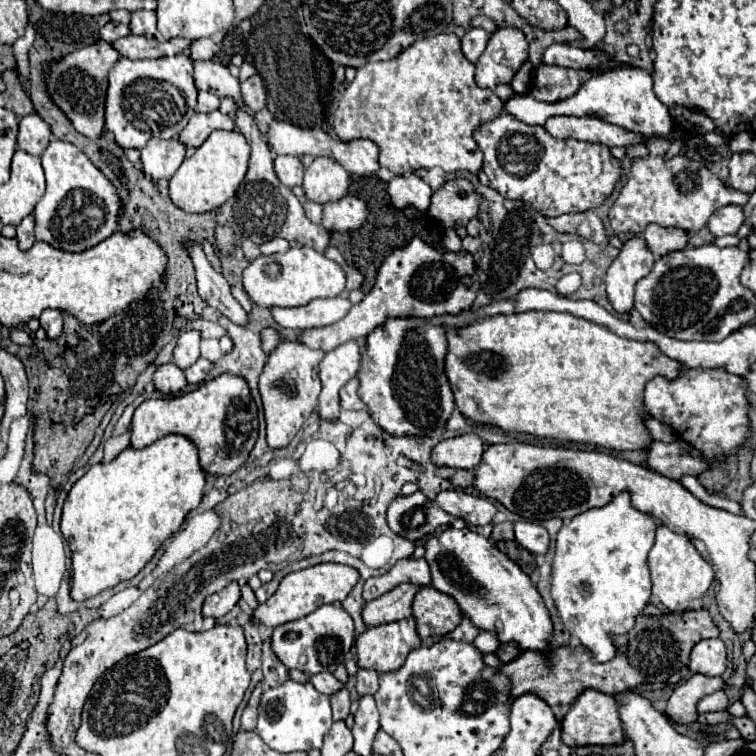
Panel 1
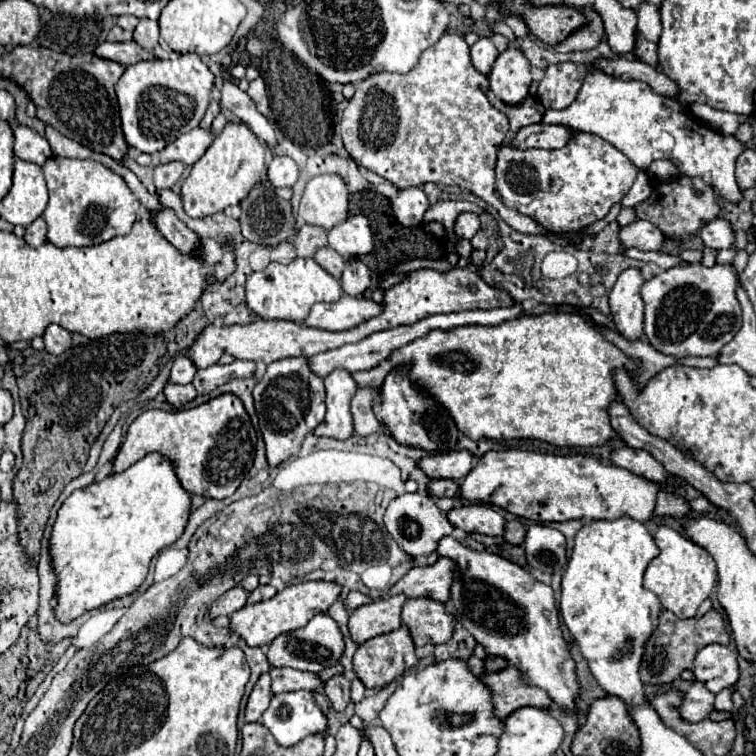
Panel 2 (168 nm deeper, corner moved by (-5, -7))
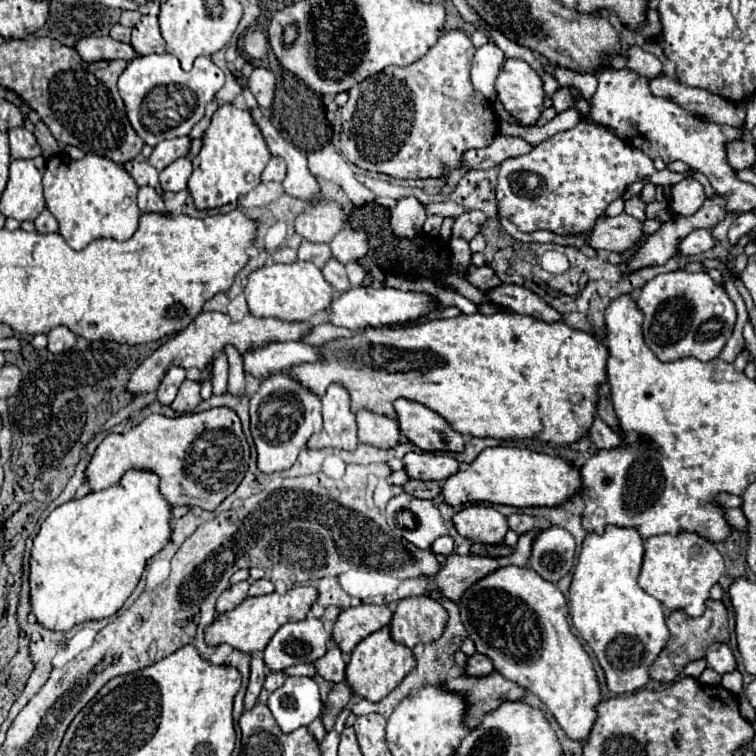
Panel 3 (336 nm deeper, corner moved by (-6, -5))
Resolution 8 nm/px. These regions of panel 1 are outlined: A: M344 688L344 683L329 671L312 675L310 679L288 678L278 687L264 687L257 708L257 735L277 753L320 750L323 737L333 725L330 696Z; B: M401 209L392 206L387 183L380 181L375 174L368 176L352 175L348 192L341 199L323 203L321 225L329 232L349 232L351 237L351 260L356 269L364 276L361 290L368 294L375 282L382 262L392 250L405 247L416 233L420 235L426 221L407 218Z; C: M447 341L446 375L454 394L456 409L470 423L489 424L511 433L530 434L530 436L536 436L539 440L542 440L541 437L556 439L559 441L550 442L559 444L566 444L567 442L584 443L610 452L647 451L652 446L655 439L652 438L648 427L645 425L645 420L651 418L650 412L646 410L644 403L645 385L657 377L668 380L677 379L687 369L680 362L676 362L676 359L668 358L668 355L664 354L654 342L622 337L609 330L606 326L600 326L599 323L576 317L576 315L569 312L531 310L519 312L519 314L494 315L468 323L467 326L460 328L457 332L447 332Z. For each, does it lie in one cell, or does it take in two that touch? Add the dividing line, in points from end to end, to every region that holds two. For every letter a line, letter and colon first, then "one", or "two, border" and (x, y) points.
A: two, border (310, 679), (318, 690), (329, 696)
B: two, border (347, 194), (357, 195), (366, 205), (367, 210), (362, 224), (357, 229), (349, 232)
C: one

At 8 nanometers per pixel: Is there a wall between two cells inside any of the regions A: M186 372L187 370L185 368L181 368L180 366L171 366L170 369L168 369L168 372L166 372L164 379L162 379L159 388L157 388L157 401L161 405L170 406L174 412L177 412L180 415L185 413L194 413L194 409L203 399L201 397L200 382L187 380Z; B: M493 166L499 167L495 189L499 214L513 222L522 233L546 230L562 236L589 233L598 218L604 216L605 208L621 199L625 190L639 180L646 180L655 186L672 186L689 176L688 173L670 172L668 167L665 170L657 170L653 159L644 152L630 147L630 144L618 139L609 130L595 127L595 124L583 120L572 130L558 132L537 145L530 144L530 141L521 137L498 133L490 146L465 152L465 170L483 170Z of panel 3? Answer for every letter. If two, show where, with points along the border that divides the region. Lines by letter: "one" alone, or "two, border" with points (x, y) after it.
A: two, border (185, 378), (177, 392), (169, 405)
B: two, border (535, 145), (526, 153), (504, 159), (499, 166)

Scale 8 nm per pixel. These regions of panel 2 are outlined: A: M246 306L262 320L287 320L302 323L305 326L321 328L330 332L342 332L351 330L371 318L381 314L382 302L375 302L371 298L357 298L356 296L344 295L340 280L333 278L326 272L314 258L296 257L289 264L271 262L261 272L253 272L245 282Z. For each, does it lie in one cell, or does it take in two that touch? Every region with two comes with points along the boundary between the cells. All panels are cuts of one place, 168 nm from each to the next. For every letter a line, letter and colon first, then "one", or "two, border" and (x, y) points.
A: two, border (343, 294), (336, 301), (315, 303), (302, 323)

